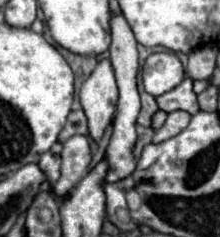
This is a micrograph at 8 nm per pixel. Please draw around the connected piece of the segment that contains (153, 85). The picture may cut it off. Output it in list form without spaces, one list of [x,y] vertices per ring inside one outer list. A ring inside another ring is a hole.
[[[153,53],[147,57],[143,67],[145,91],[153,97],[163,95],[177,87],[185,77],[183,65],[175,53]]]

